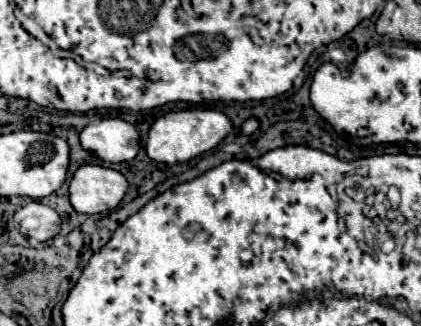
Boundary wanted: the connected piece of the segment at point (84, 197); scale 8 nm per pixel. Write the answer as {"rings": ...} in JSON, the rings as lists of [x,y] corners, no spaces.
{"rings":[[[80,166],[70,182],[70,202],[76,212],[100,214],[114,210],[128,190],[126,178],[106,166]]]}

